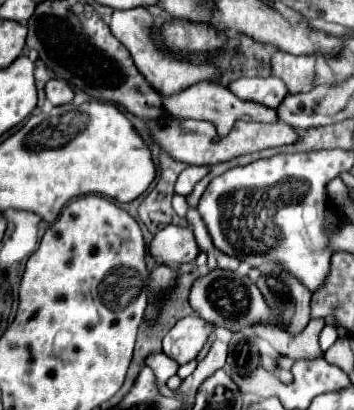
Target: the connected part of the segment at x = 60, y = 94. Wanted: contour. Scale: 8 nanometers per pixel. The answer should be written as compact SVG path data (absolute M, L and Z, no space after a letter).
M49 79L45 83L45 97L53 105L65 105L65 103L71 103L73 91L71 91L71 87L63 79Z

